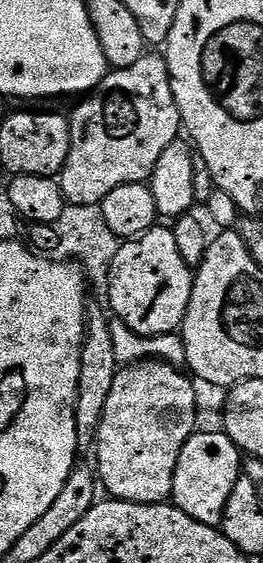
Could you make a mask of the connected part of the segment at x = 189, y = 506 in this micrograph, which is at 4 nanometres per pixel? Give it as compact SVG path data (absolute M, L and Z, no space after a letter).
M198 430L179 454L179 462L175 466L172 503L183 510L183 514L195 518L195 522L217 528L223 518L227 498L231 498L231 490L235 490L235 482L242 474L243 453L235 446L235 442L231 442L226 432Z

